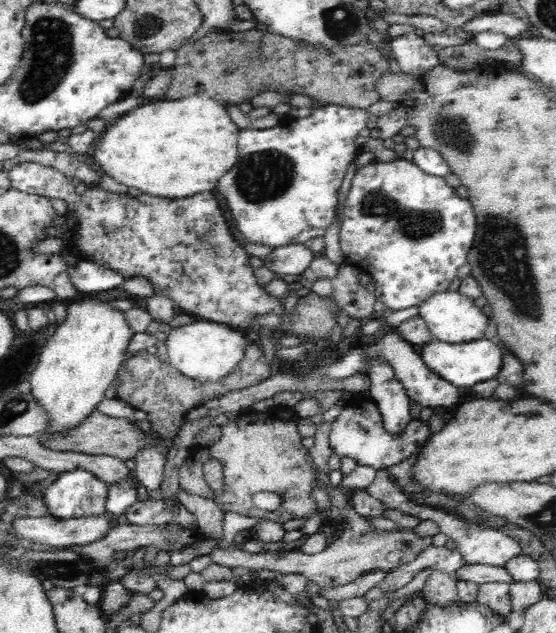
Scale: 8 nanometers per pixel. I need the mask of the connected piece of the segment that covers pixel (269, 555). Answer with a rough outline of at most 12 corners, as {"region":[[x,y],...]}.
{"region":[[348,503],[316,554],[212,549],[225,567],[299,573],[318,587],[413,561],[432,537],[380,533]]}

